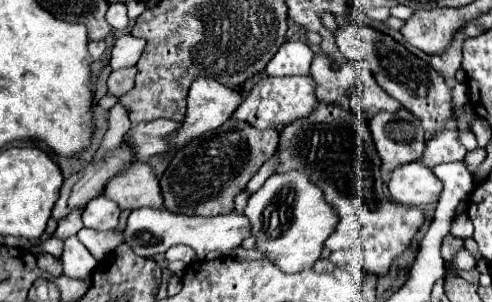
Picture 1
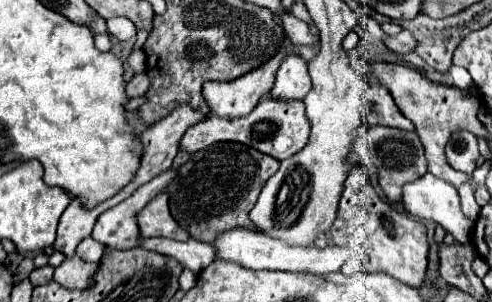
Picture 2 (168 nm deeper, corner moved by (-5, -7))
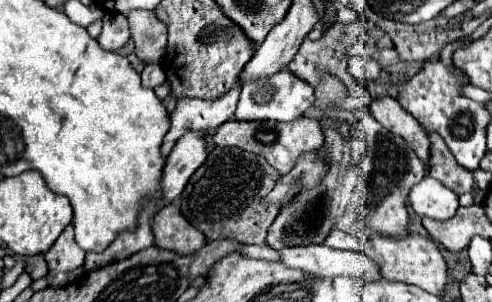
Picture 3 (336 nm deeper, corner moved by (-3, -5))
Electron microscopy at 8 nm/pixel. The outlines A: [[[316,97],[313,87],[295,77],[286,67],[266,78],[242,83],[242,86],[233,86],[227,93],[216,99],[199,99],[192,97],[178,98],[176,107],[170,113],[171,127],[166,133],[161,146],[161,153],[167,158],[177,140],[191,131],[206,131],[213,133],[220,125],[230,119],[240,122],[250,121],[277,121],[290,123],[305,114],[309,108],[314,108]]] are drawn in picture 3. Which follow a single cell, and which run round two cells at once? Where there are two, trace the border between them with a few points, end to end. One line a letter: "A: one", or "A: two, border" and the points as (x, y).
A: two, border (239, 87), (240, 95), (233, 113), (234, 117)

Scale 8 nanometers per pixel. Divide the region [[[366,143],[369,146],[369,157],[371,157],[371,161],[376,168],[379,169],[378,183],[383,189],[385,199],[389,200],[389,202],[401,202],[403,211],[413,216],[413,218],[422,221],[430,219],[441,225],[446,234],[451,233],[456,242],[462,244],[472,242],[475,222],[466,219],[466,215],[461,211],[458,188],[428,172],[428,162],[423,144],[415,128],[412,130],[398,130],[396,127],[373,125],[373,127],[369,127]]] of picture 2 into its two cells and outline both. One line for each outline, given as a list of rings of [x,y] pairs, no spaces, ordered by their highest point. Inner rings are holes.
[[[373,125],[367,133],[369,157],[378,171],[378,183],[389,202],[400,202],[402,188],[407,182],[425,176],[428,172],[428,162],[421,139],[415,128],[412,130],[398,130],[386,125]]]
[[[427,172],[425,176],[407,182],[402,188],[402,197],[400,199],[404,212],[417,218],[418,220],[431,220],[441,225],[445,229],[446,234],[451,235],[459,243],[471,243],[475,222],[466,219],[466,215],[461,211],[460,197],[458,188],[435,177],[435,175]]]

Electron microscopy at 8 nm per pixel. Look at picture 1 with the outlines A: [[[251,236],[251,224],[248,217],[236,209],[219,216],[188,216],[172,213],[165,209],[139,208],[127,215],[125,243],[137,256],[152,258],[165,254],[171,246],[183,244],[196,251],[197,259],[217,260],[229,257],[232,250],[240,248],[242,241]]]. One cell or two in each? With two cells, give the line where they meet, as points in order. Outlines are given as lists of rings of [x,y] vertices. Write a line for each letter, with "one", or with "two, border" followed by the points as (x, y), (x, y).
A: one

